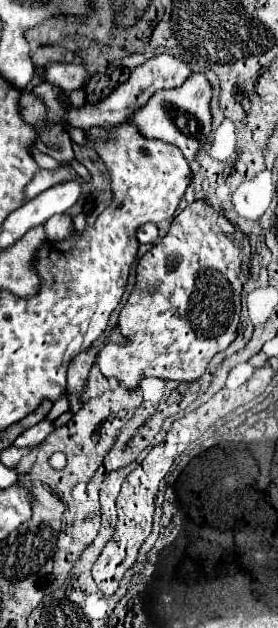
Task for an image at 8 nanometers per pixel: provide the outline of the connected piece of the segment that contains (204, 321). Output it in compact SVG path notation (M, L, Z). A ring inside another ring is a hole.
M206 200L186 206L170 224L168 234L138 262L134 290L124 304L118 330L130 338L130 344L106 344L98 356L98 366L106 378L118 378L126 388L136 388L142 378L156 376L160 380L194 382L206 370L210 358L226 350L240 322L240 292L250 276L250 242L236 230L222 212L214 210Z

